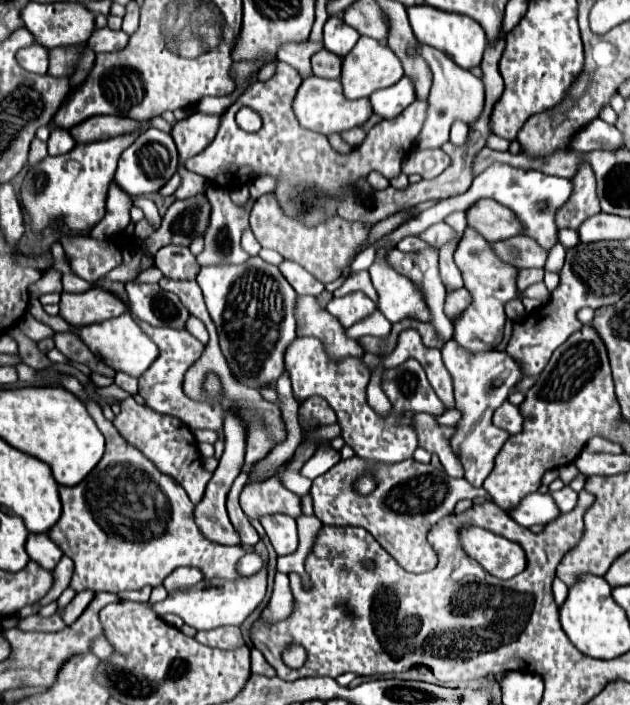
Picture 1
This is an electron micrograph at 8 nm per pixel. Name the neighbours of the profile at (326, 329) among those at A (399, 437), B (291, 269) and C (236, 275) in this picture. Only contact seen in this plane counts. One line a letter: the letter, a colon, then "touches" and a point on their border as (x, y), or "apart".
A: touches (324, 349)
B: touches (308, 294)
C: touches (295, 315)

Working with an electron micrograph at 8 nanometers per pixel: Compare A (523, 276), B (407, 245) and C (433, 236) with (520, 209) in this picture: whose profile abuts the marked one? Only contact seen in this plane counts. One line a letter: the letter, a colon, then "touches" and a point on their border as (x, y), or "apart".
A: apart
B: touches (406, 236)
C: touches (430, 226)

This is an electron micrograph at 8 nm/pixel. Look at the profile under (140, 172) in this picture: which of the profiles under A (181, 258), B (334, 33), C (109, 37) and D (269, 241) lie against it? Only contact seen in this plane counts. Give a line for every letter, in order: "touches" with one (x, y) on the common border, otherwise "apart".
A: apart
B: apart
C: apart
D: apart

